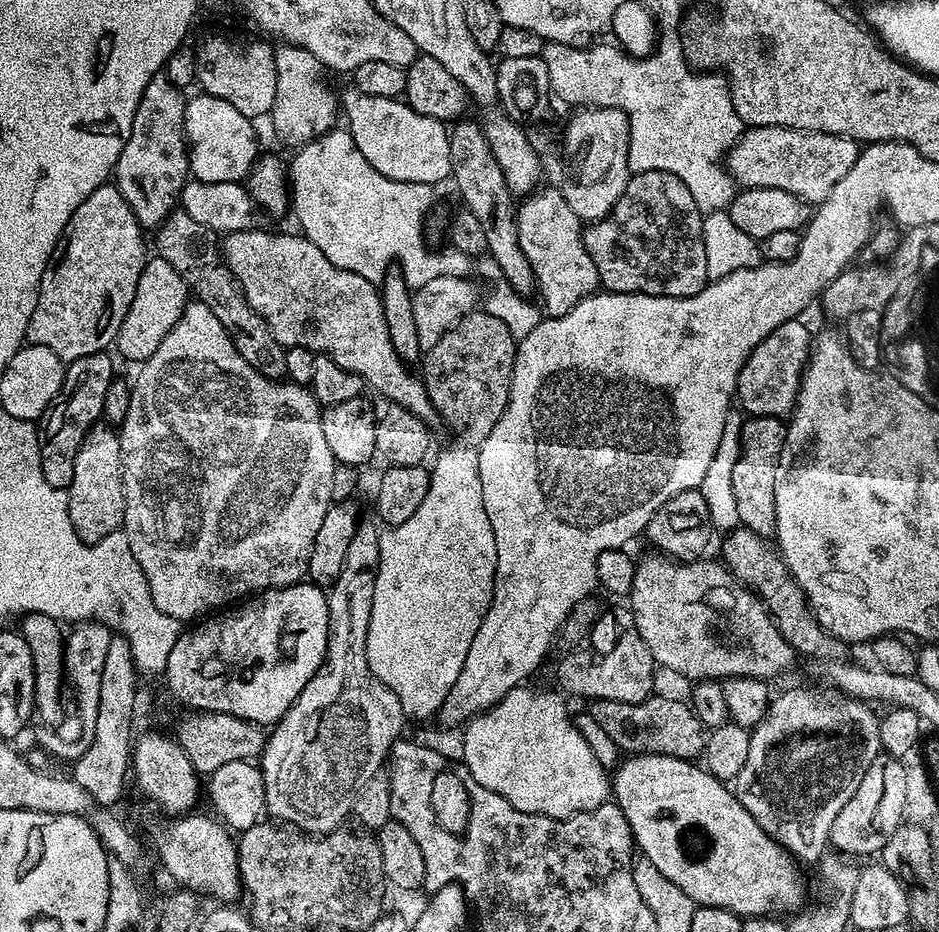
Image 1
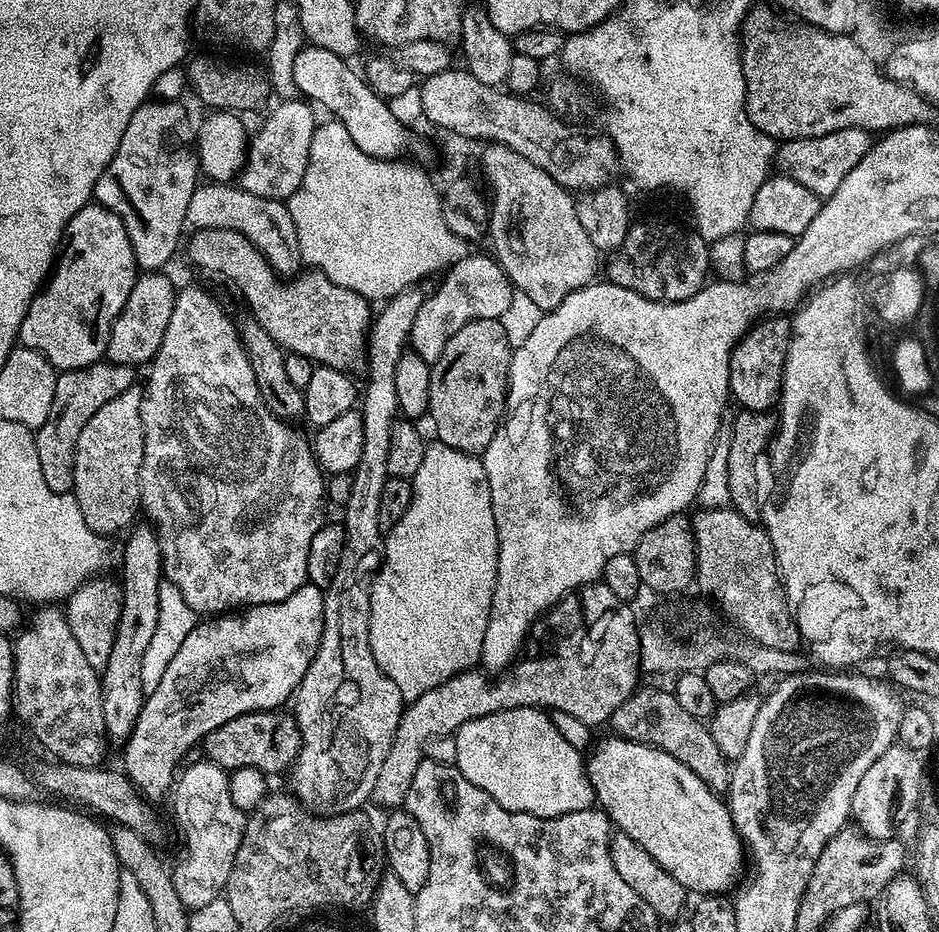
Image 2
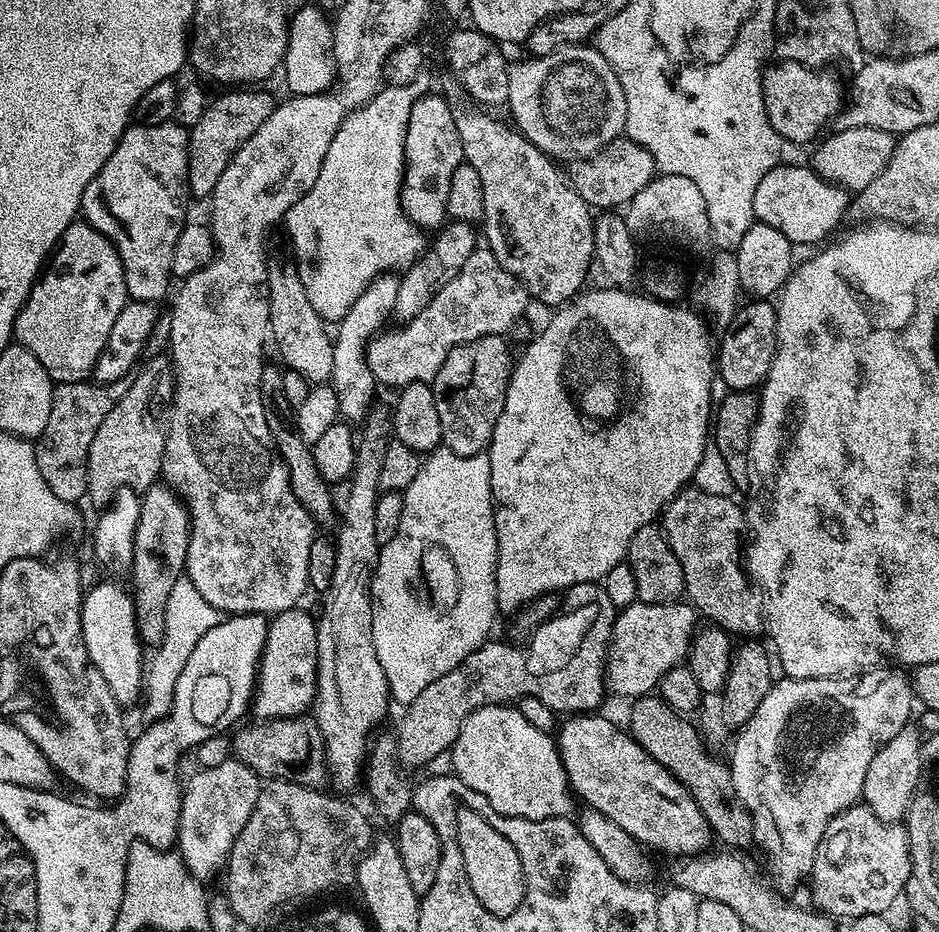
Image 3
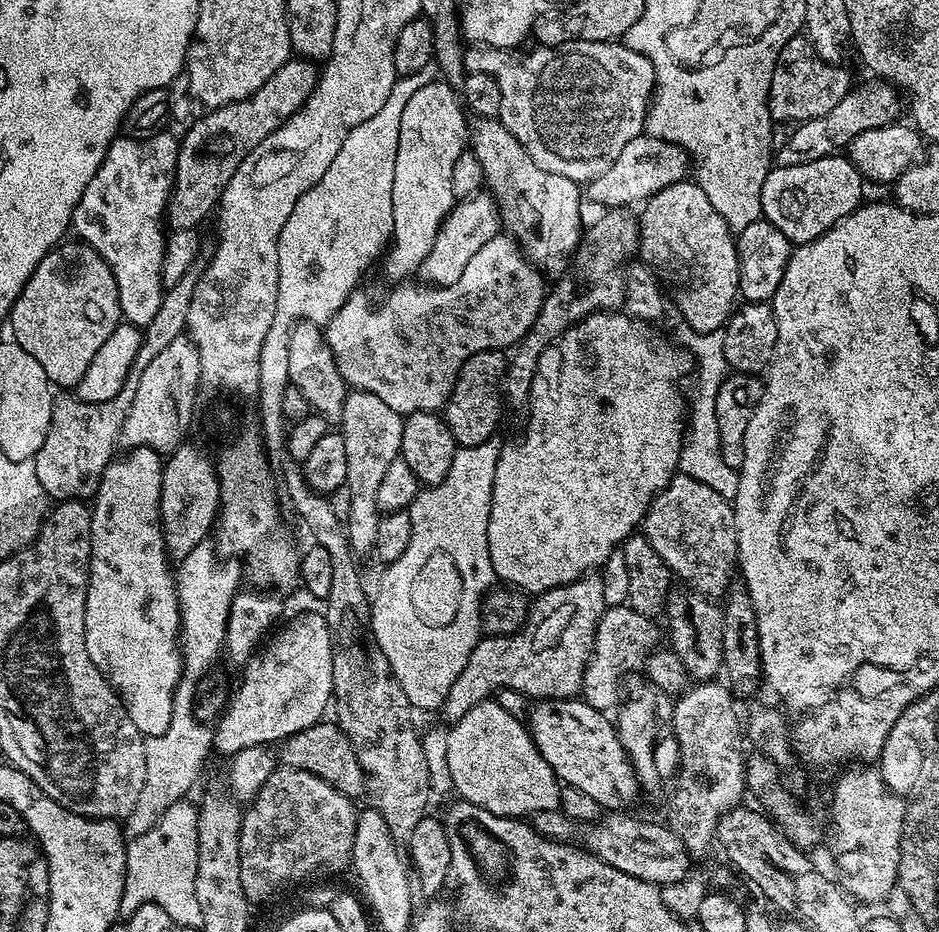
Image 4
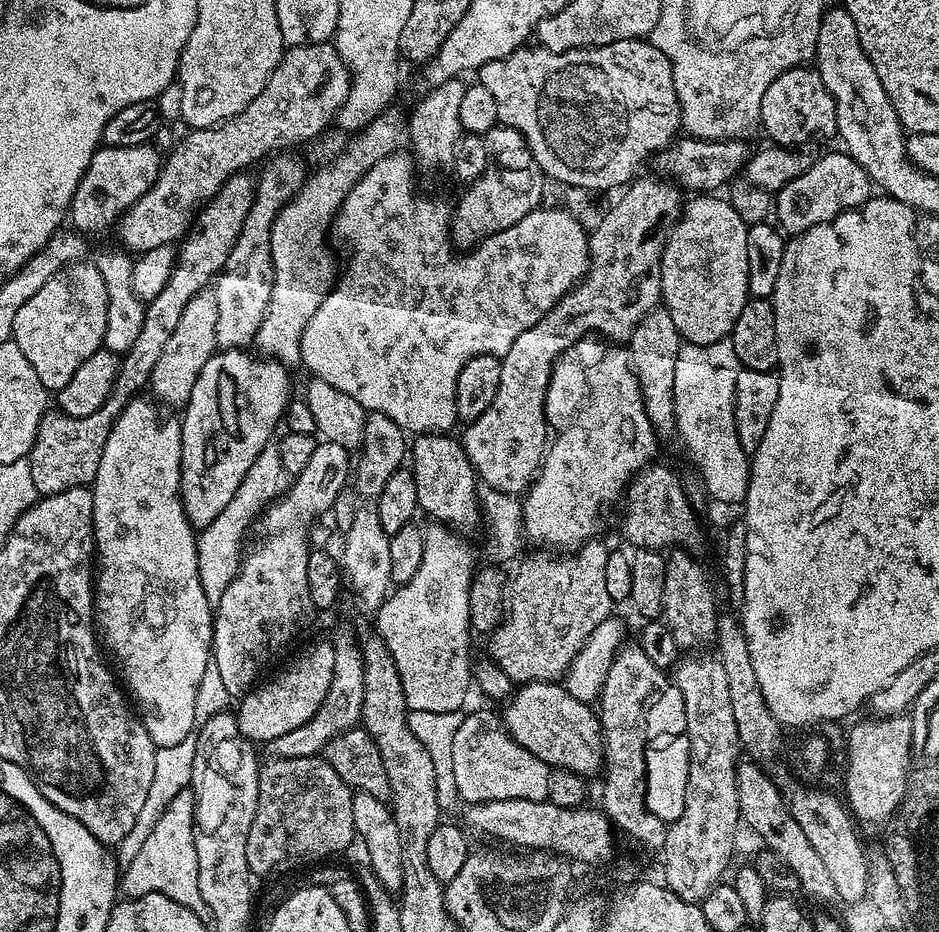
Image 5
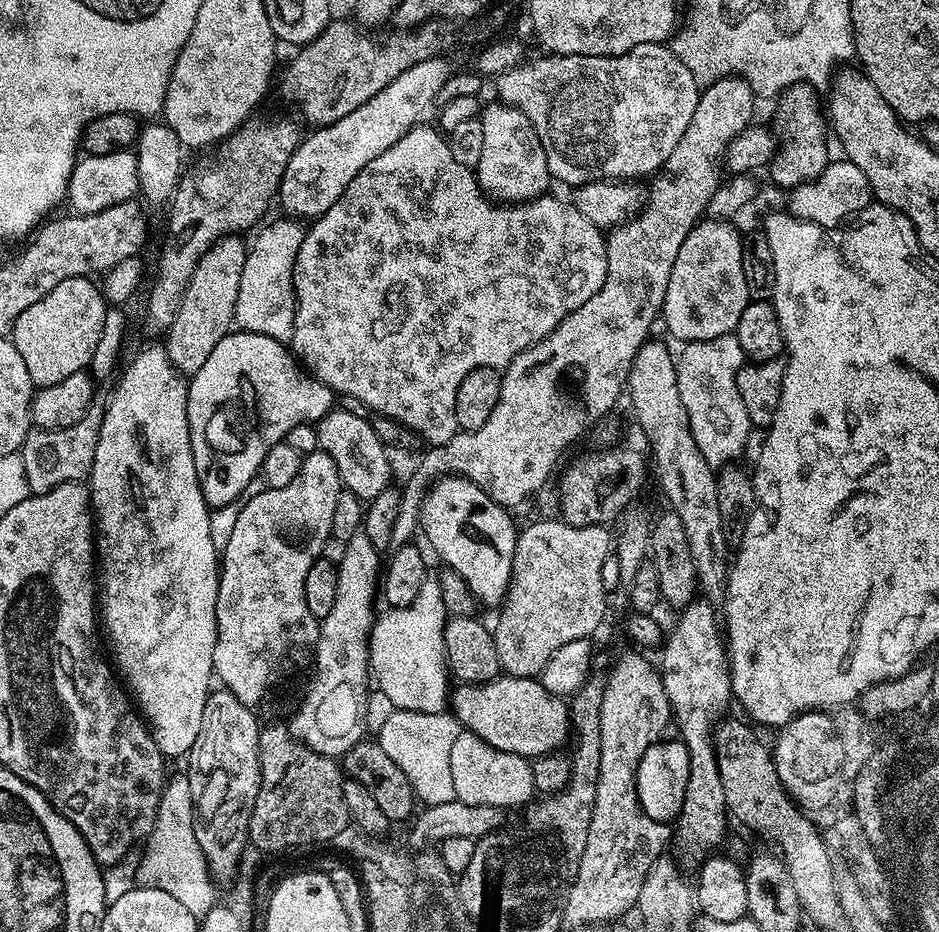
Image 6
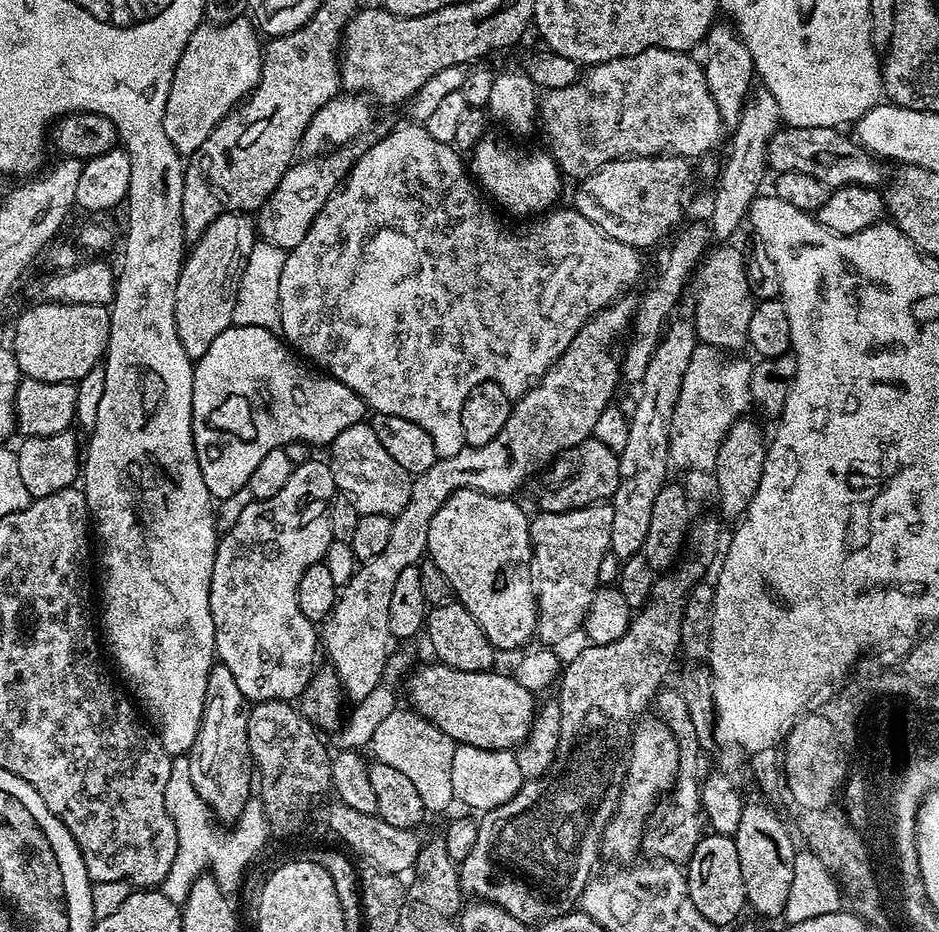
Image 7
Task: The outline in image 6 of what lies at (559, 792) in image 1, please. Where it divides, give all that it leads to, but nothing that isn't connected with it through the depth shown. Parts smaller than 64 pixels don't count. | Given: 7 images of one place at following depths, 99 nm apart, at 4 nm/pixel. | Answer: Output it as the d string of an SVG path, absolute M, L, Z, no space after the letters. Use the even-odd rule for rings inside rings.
M462 730L458 734L450 750L450 775L454 778L456 799L470 806L485 804L501 810L516 807L519 809L527 805L536 792L529 757L506 754L506 750L490 746L482 738L467 730Z

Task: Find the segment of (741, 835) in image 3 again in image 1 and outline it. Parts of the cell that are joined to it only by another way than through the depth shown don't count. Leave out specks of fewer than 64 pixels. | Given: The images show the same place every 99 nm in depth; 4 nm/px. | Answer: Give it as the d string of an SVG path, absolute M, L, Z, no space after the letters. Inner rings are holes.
M664 696L661 700L649 698L637 704L619 704L613 700L591 701L590 711L594 722L606 730L609 738L614 738L614 746L620 748L624 754L639 754L642 756L673 756L679 760L695 761L701 755L705 747L706 729L699 718L692 711L692 705L683 700L671 700Z

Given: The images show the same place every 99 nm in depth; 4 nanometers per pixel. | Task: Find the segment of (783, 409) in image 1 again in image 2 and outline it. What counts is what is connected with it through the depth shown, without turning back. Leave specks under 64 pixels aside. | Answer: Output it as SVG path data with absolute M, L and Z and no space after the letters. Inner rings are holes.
M769 314L756 321L748 329L730 354L731 399L740 403L741 409L750 412L767 412L777 407L780 399L780 384L784 380L784 359L788 349L790 324L787 319Z

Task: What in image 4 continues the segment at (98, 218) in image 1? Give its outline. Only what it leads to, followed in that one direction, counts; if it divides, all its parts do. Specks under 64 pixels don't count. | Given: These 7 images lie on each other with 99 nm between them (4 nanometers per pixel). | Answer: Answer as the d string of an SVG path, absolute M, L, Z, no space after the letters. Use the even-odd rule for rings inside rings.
M61 242L44 255L42 262L34 270L34 274L26 282L20 297L14 302L10 325L11 339L26 354L34 354L46 370L46 378L60 390L72 390L78 382L82 382L82 374L86 374L86 366L90 366L90 358L98 354L102 342L110 338L110 334L122 323L120 303L118 302L118 286L114 282L114 274L110 266L90 245L83 242L68 244Z

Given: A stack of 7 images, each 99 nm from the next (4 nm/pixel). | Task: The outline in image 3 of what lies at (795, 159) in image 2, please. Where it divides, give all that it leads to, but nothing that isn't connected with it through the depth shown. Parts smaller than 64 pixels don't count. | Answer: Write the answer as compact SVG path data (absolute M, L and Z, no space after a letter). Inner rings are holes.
M870 126L836 130L833 133L833 136L825 135L815 145L817 148L813 150L810 161L812 171L819 174L823 180L839 184L849 193L866 190L866 186L870 186L870 182L874 182L874 178L882 172L886 162L890 162L892 151L898 143L897 137L886 130L872 129Z

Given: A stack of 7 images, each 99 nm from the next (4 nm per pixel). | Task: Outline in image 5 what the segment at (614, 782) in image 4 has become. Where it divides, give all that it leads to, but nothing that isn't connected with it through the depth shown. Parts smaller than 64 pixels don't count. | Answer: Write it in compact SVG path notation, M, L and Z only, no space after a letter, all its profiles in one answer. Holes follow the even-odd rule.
M530 682L519 685L508 697L503 705L502 723L504 729L534 758L538 758L543 764L547 764L549 769L565 768L574 774L585 778L592 778L592 775L599 773L604 767L604 735L600 729L599 715L594 711L591 703L584 703L574 698L574 695L567 692L565 685L560 682Z

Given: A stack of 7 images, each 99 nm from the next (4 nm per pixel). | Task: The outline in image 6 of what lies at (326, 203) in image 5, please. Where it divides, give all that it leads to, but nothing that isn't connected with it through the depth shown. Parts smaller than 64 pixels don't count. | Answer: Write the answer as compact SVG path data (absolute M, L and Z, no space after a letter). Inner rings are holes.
M283 218L273 224L265 223L247 245L248 257L238 286L235 327L242 332L266 334L281 342L292 339L296 293L292 290L292 271L298 250L304 241L305 225L296 218ZM268 224L268 225L267 225ZM265 227L265 228L264 228ZM264 228L264 229L263 229ZM261 231L261 232L260 232ZM260 232L260 233L259 233Z

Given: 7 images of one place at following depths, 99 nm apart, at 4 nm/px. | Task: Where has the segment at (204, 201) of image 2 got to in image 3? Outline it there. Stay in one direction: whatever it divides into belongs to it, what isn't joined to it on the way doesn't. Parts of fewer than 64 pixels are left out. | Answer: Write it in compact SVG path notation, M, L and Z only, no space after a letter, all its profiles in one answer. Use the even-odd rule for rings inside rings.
M269 259L268 301L270 336L273 341L276 339L280 347L283 367L302 374L302 378L312 386L331 381L334 366L333 337L329 325L316 313L314 306L310 306L310 298L306 298L306 286L302 286L302 278L298 278L298 270L291 259Z

